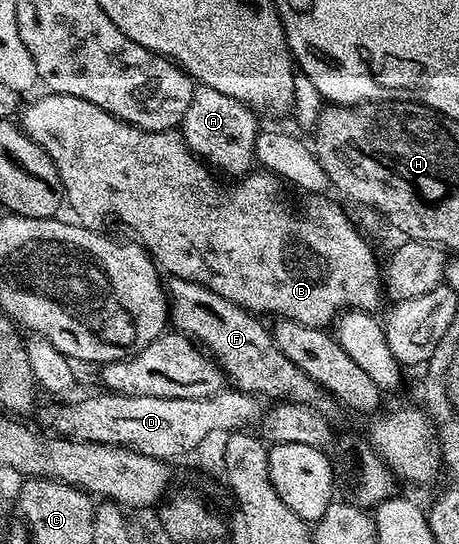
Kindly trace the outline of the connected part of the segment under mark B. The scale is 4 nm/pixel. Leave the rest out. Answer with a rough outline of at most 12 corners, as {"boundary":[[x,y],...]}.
{"boundary":[[43,92],[17,122],[78,225],[164,275],[330,327],[385,302],[335,202],[225,190],[178,129]]}

